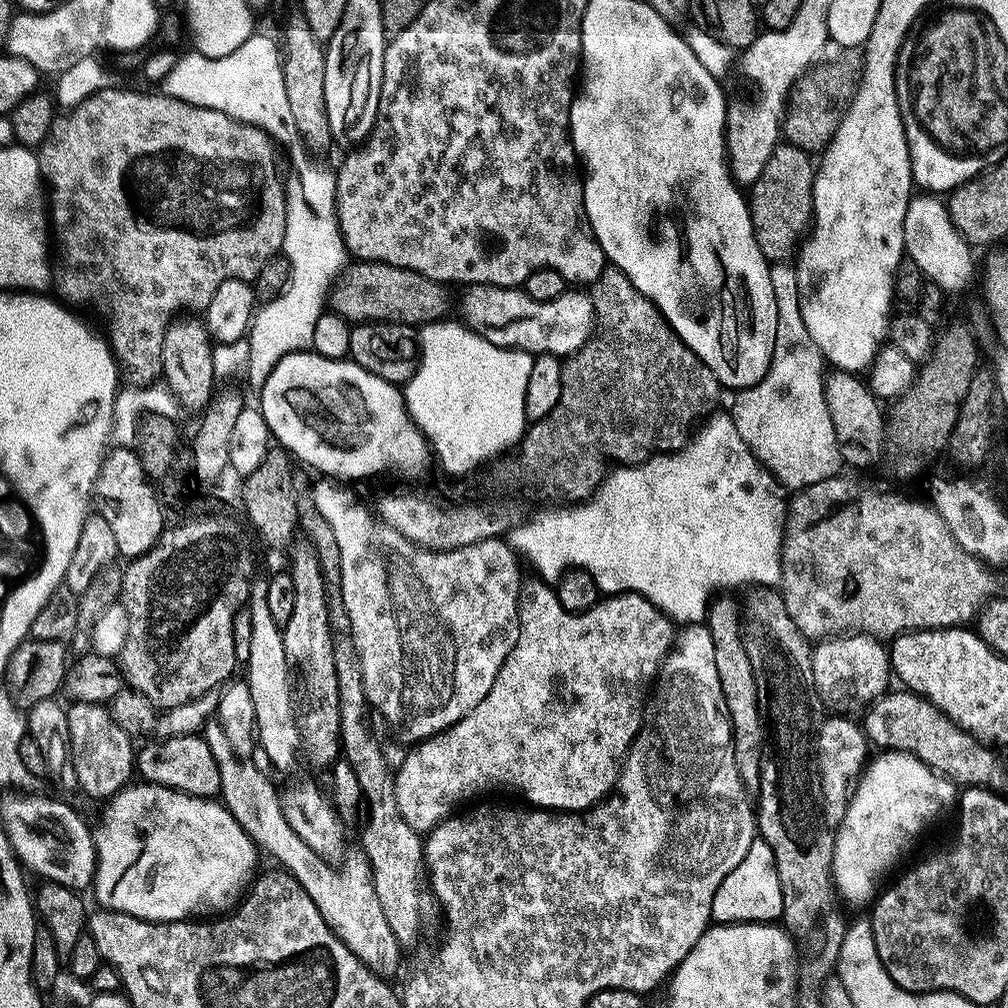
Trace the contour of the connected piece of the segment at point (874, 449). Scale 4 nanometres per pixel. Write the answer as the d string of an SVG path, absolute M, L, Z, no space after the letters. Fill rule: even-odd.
M832 374L826 380L829 414L833 418L837 442L840 444L841 456L845 465L852 468L872 468L885 459L888 447L888 430L886 416L880 413L872 392L852 374Z

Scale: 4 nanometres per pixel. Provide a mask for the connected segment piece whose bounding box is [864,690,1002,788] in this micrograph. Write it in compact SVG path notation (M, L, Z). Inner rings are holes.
M907 690L887 693L865 713L865 735L871 743L893 751L909 752L928 768L963 787L991 787L1002 766L989 745L958 727L925 698Z

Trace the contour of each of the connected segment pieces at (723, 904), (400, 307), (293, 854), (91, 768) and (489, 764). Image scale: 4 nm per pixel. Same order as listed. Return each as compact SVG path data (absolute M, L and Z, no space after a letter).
M754 842L734 870L722 882L712 903L712 918L717 925L776 924L784 915L784 895L774 862L774 852L763 842Z
M364 262L356 267L360 268L354 269L353 267L339 281L334 292L335 311L345 320L349 322L387 322L389 325L431 326L447 317L444 315L448 312L449 289L445 285L430 280L426 276L420 276L417 272L409 272L406 268L391 268L388 264Z
M209 723L206 739L217 759L218 770L221 771L220 796L222 803L241 828L247 833L248 840L257 849L265 848L276 860L281 860L283 871L288 872L305 888L306 894L318 906L324 921L339 936L340 941L352 951L363 964L384 978L392 975L400 968L400 951L402 946L397 942L395 934L386 922L382 905L375 894L372 883L372 868L364 858L352 860L339 872L327 864L327 859L316 853L302 842L298 834L290 828L284 817L281 804L281 793L276 793L272 780L248 758L237 756L230 744L230 738L220 729L219 723Z
M73 703L68 708L72 765L76 771L79 791L84 791L92 800L107 802L129 787L137 775L138 748L134 738L122 730L103 704Z
M525 583L520 594L520 633L514 650L506 658L502 670L498 674L498 682L494 682L494 690L486 694L486 698L466 718L462 718L449 732L443 732L425 740L400 764L400 770L395 773L397 806L400 816L419 834L433 832L445 820L452 819L459 804L480 796L483 792L492 792L495 788L509 788L512 792L521 792L527 803L534 808L546 808L556 812L584 812L595 807L600 801L610 796L620 778L622 765L628 759L628 751L640 736L640 727L644 724L644 709L650 699L650 693L655 685L656 677L660 675L660 667L672 650L674 643L673 621L656 608L646 597L637 592L626 592L623 595L609 595L601 599L589 612L577 614L567 612L558 599L555 591L547 583Z

